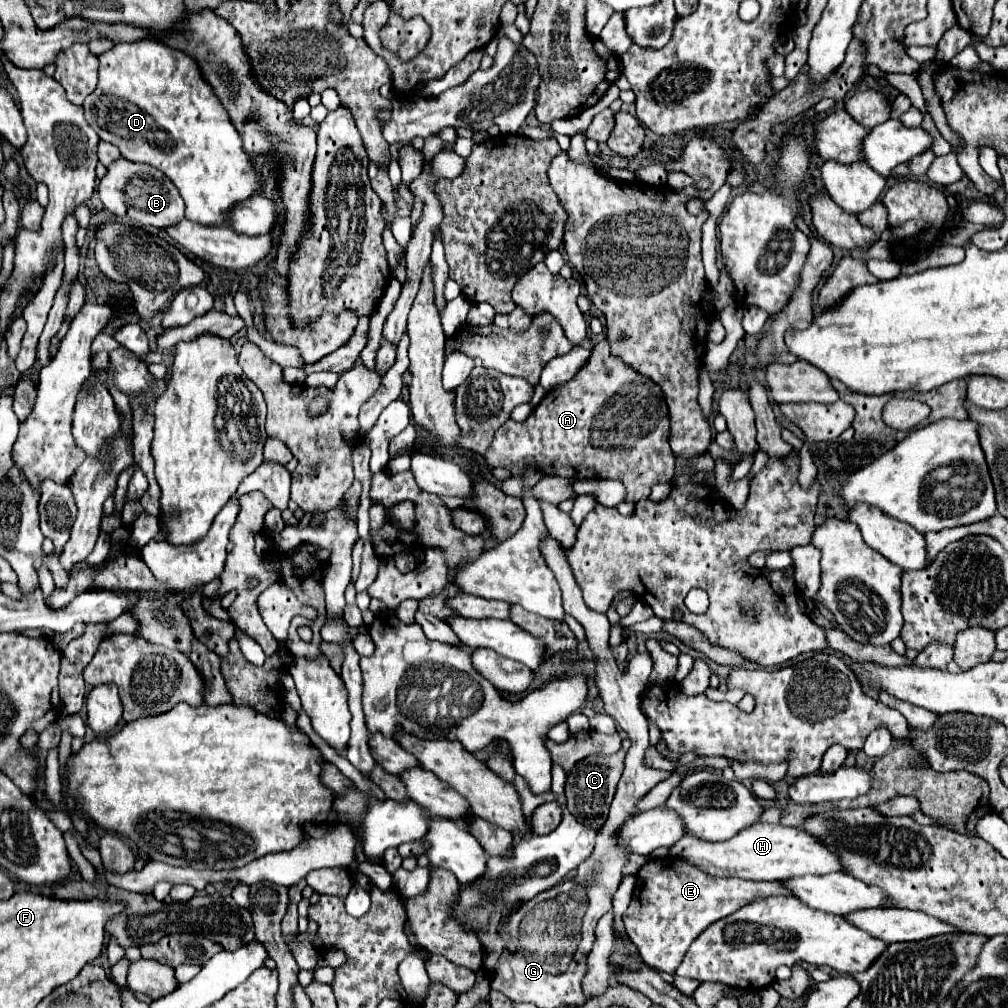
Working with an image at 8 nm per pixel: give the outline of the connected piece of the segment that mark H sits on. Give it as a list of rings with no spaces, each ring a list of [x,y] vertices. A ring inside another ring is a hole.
[[[756,824],[744,828],[726,842],[698,842],[688,834],[670,848],[670,856],[694,862],[702,872],[714,876],[738,876],[746,880],[790,880],[806,874],[846,872],[840,858],[816,836],[802,828],[788,828],[782,824]]]

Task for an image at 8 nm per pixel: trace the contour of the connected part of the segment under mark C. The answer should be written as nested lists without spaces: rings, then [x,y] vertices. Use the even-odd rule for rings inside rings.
[[[624,750],[612,756],[590,756],[578,762],[578,766],[574,766],[572,774],[566,778],[566,806],[570,814],[578,818],[578,822],[594,828],[600,828],[606,822],[608,808],[616,792],[616,784],[624,770],[624,756],[626,756]]]

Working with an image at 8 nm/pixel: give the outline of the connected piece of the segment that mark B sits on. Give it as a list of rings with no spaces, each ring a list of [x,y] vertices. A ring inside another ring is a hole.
[[[118,158],[108,166],[106,176],[98,184],[98,196],[106,210],[110,210],[118,220],[134,222],[142,226],[154,226],[154,228],[170,228],[176,226],[184,218],[184,200],[180,198],[176,186],[166,178],[160,170],[148,166],[148,164],[134,164],[126,158]],[[138,178],[144,182],[142,188],[132,186],[132,180]]]

